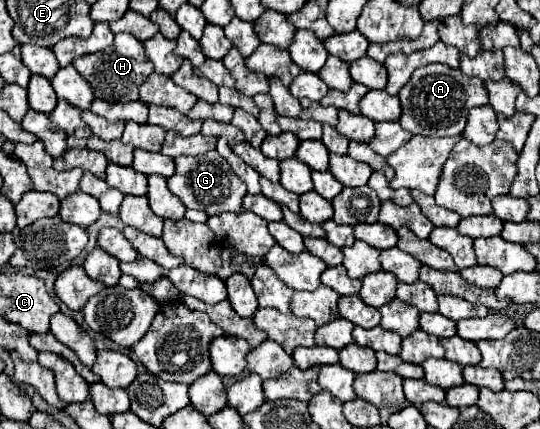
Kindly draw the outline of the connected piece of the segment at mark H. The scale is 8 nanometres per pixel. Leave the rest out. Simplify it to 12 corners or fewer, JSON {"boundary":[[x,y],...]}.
{"boundary":[[115,35],[73,65],[95,99],[127,103],[153,71],[143,43]]}

